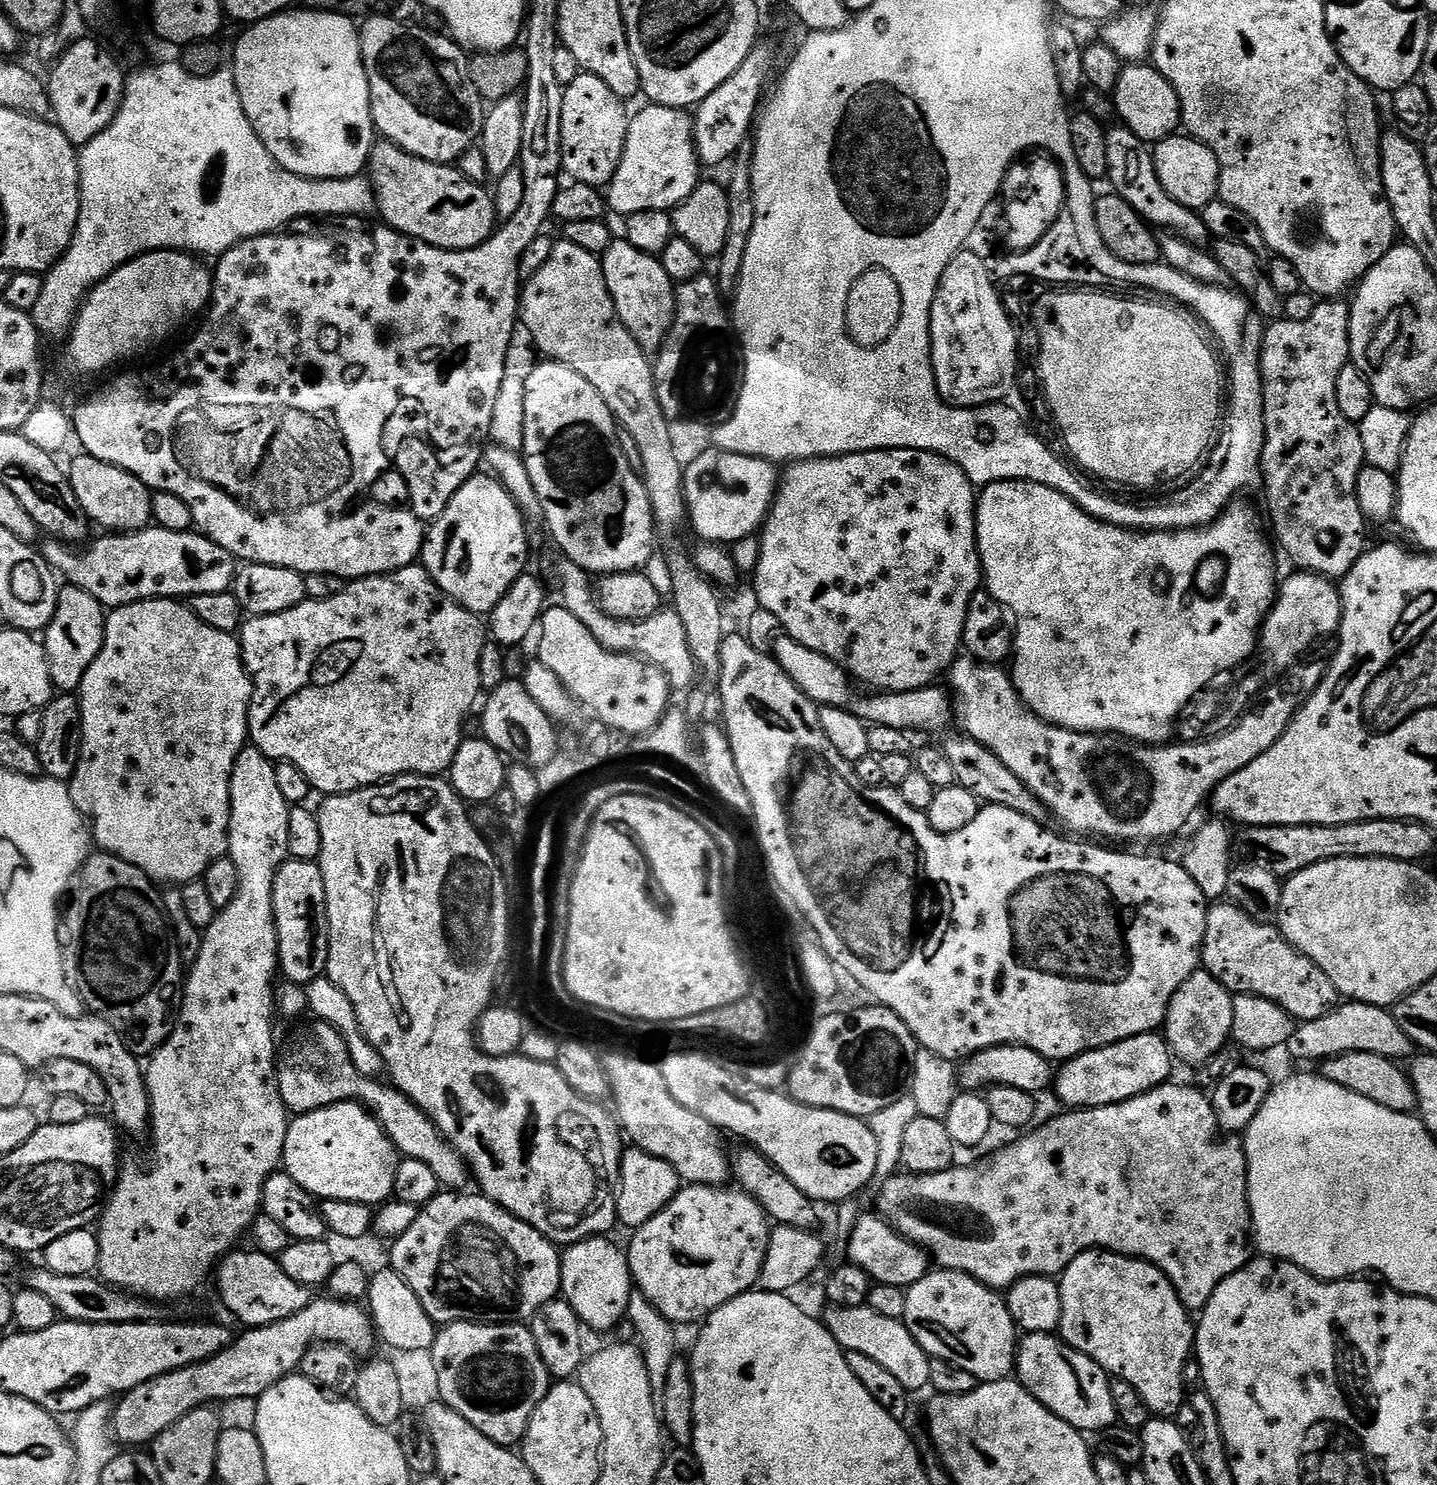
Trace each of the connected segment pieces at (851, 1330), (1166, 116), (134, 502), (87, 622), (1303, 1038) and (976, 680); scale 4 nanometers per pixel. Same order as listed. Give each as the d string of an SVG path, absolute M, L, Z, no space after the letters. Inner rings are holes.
M832 1306L827 1310L829 1312L822 1316L822 1323L845 1353L866 1354L866 1358L879 1362L892 1377L902 1382L902 1386L906 1386L910 1394L916 1394L929 1387L930 1362L933 1357L928 1356L926 1350L922 1350L922 1346L918 1346L914 1334L910 1334L903 1320L886 1318L867 1306L863 1308Z
M1132 62L1121 67L1115 91L1110 99L1115 105L1115 115L1123 127L1129 128L1145 144L1155 146L1168 136L1177 135L1181 127L1178 94L1158 69L1144 62Z
M80 454L72 465L67 465L66 475L78 498L80 509L93 525L101 524L104 530L112 534L138 532L141 528L149 527L153 493L134 474L103 464L93 456Z
M64 586L56 598L56 613L42 633L42 643L50 666L52 687L57 693L72 694L77 691L94 658L102 650L106 609L86 590Z
M1355 1002L1341 1003L1322 1018L1303 1021L1290 1038L1287 1047L1292 1051L1294 1059L1317 1062L1340 1056L1343 1052L1378 1054L1387 1060L1404 1062L1414 1052L1412 1039L1408 1037L1406 1030L1402 1030L1402 1026L1398 1026L1395 1015L1389 1009Z
M957 658L953 660L946 680L952 683L950 692L954 697L954 720L957 725L960 723L964 727L963 735L990 749L1003 762L1006 770L1016 774L1036 795L1054 820L1072 831L1069 833L1093 832L1108 840L1133 840L1140 844L1143 840L1164 840L1182 831L1188 819L1199 810L1200 803L1203 800L1205 803L1222 781L1230 778L1230 774L1238 774L1242 766L1250 766L1254 758L1266 754L1266 750L1270 750L1270 746L1282 738L1300 710L1302 698L1311 696L1324 677L1325 661L1312 659L1305 659L1302 666L1295 669L1296 681L1292 684L1292 692L1284 692L1277 700L1264 700L1258 706L1249 707L1221 736L1195 742L1169 742L1159 746L1137 746L1133 741L1111 734L1075 732L1059 728L1057 724L1046 723L1024 705L1020 691L1012 684L1011 675L1005 669L1003 672L1000 666L971 658Z

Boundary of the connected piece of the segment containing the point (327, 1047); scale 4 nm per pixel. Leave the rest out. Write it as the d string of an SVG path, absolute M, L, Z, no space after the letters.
M316 1022L309 1036L298 1037L290 1050L285 1054L283 1051L277 1065L279 1094L289 1113L304 1115L346 1100L361 1103L384 1127L384 1132L401 1157L426 1162L445 1189L463 1189L463 1184L470 1180L467 1164L448 1145L421 1108L410 1103L397 1088L380 1082L379 1079L359 1074L340 1032L323 1022Z

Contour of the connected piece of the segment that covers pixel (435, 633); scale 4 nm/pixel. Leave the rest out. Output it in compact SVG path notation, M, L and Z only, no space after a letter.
M419 563L412 564L408 568L403 568L397 572L390 572L387 576L367 576L365 580L353 580L345 583L338 594L334 594L325 600L304 600L298 606L286 610L282 614L270 614L269 616L254 616L243 621L238 633L240 642L240 655L244 658L244 669L252 677L252 701L248 707L248 735L251 743L264 756L273 762L287 762L293 764L306 778L309 789L324 792L325 797L345 796L347 792L356 792L360 788L370 788L373 784L383 784L389 780L394 780L398 776L440 776L451 769L454 762L454 754L460 748L461 740L465 739L464 719L468 716L468 711L476 704L476 695L482 692L480 687L480 675L478 674L478 662L486 643L486 628L481 617L475 612L468 612L460 604L456 604L449 596L445 596L440 591L440 587L433 582L430 574Z

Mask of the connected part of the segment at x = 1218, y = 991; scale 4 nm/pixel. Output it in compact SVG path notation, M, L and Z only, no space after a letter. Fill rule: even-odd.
M1198 970L1174 994L1162 1025L1162 1035L1177 1061L1200 1064L1208 1060L1220 1047L1229 1043L1234 1026L1233 993L1224 988L1209 972Z

